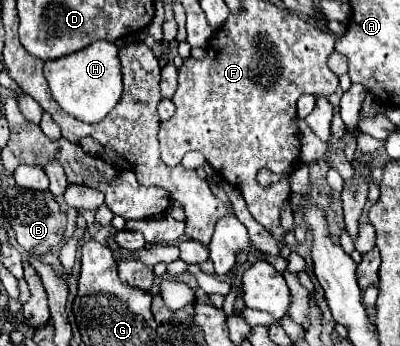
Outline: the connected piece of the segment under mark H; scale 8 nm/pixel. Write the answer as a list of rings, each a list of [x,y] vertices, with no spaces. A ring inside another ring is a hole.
[[[95,41],[83,51],[53,59],[45,63],[45,79],[49,83],[53,99],[63,111],[77,117],[83,123],[99,123],[119,103],[123,81],[119,49],[111,41]]]

